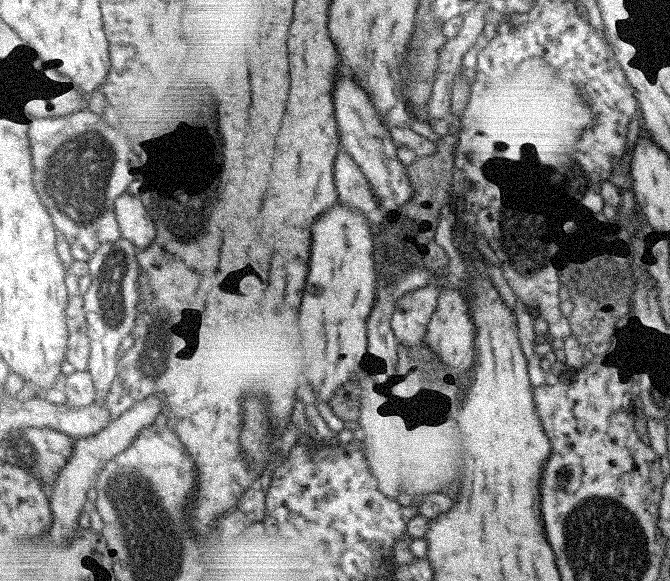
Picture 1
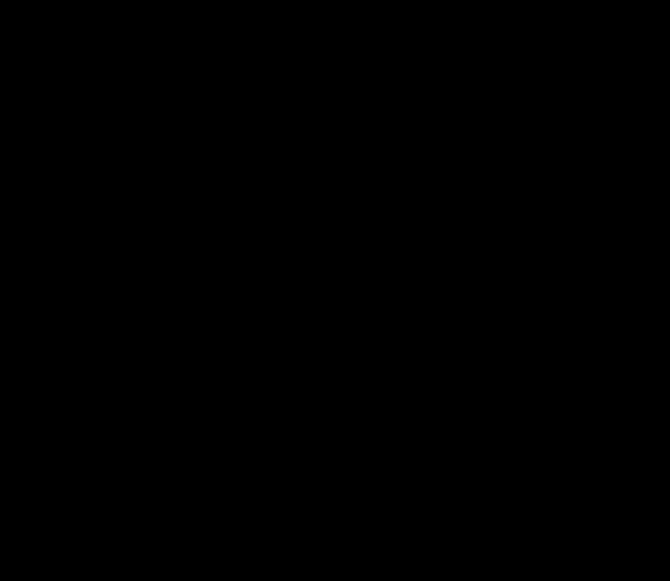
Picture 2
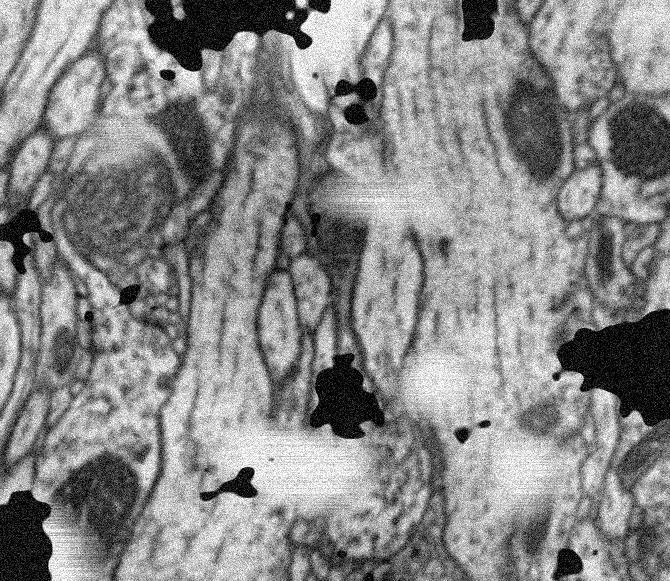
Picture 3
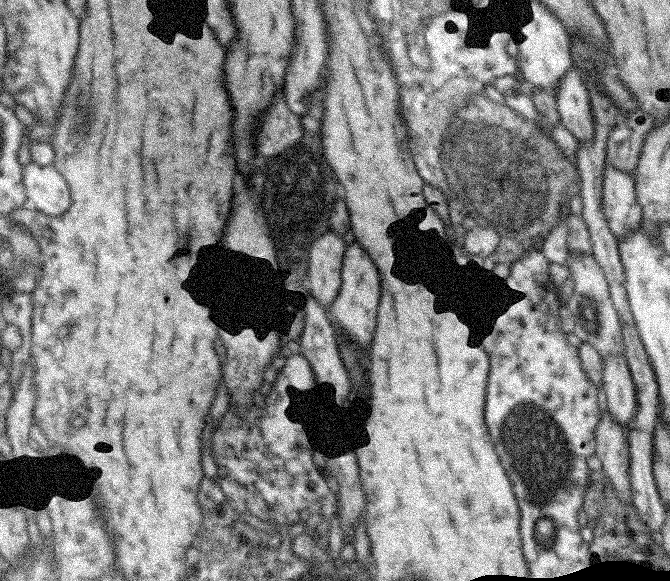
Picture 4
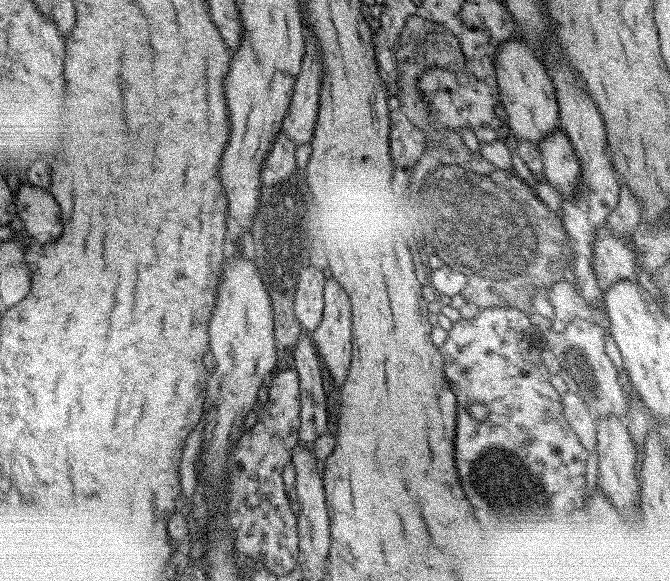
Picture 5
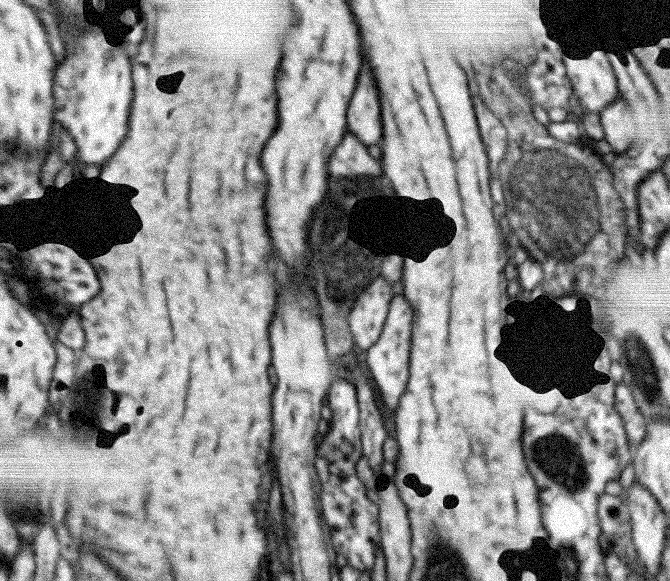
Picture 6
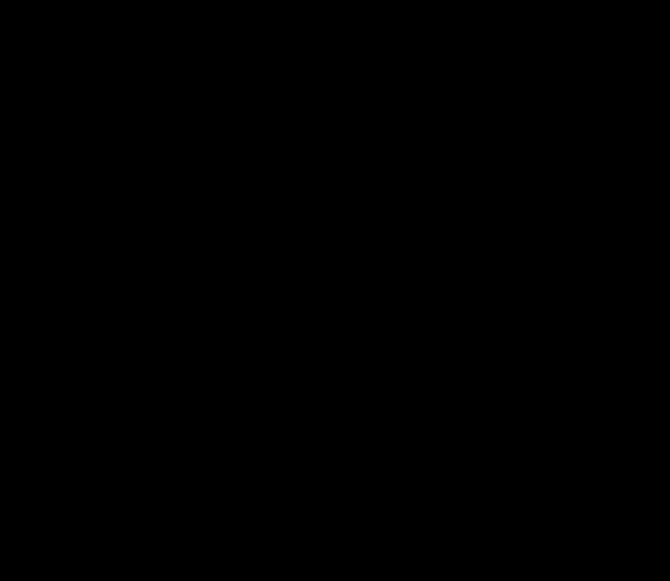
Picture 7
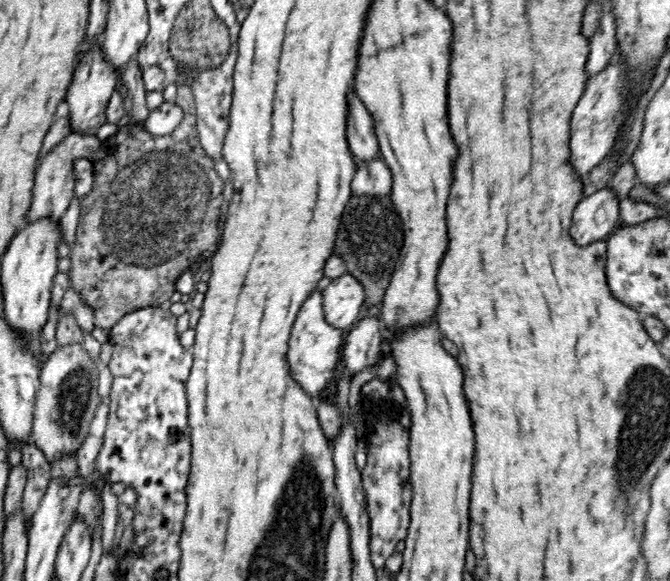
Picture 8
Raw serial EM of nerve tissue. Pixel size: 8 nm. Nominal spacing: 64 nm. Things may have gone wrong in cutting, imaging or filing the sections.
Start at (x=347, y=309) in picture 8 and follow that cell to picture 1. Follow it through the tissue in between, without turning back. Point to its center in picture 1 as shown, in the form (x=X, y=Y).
(x=414, y=314)

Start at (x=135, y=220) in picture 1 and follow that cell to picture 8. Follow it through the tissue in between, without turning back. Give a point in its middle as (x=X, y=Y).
(x=591, y=219)

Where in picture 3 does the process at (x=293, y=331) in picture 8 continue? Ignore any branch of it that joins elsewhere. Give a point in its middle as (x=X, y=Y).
(x=277, y=337)

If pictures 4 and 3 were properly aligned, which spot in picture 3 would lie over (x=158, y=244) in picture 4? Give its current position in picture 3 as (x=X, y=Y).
(x=475, y=261)

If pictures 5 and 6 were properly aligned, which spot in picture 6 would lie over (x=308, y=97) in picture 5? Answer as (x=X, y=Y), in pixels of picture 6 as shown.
(x=370, y=88)

